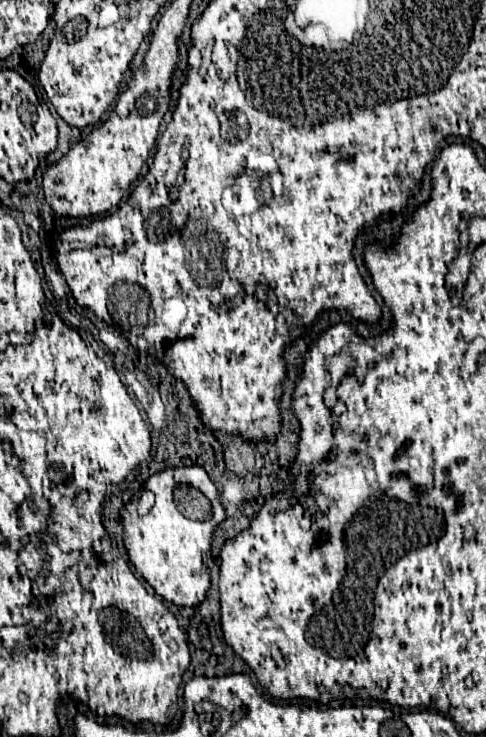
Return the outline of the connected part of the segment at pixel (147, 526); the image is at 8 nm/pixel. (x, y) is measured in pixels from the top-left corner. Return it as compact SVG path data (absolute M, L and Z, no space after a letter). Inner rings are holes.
M200 466L166 468L162 472L152 474L144 484L156 494L156 504L152 506L152 510L140 516L132 504L126 502L122 506L122 540L128 550L128 556L136 570L142 574L142 578L164 600L174 602L178 606L198 606L206 598L206 592L210 588L210 572L204 564L204 558L210 554L212 532L226 518L226 512L218 500L218 490L208 478L206 470ZM192 486L196 486L198 490Z

